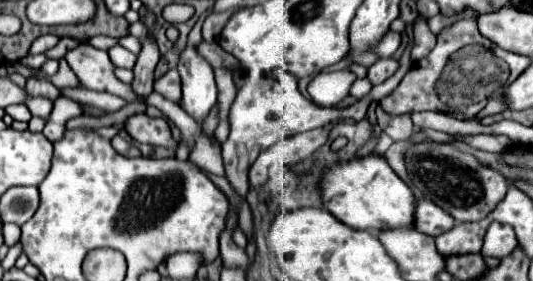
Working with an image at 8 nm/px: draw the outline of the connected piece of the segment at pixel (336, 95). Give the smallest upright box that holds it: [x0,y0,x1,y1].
[307,71,355,107]

